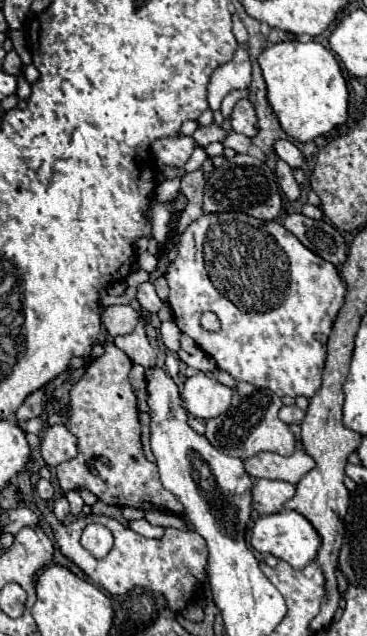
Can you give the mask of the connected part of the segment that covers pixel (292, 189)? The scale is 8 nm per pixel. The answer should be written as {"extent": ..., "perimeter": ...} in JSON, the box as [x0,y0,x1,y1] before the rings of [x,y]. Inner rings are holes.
{"extent":[276,161,300,201],"perimeter":[[[276,161],[276,177],[278,177],[278,185],[282,189],[282,193],[286,195],[288,201],[296,201],[300,197],[300,185],[296,183],[292,169],[284,163],[284,161]]]}

